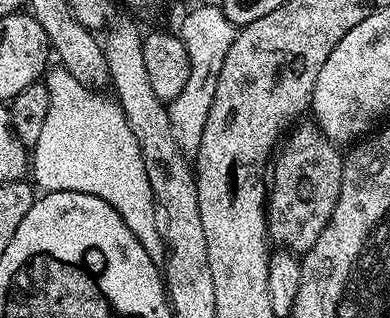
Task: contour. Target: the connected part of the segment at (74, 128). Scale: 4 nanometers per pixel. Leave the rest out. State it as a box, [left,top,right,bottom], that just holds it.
[30,66,162,257]

